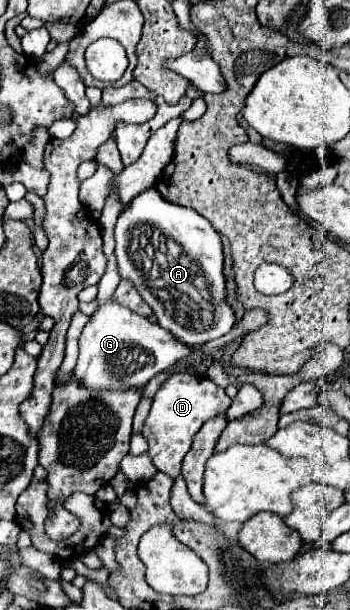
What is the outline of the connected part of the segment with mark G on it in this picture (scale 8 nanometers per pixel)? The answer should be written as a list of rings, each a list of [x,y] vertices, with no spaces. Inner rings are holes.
[[[112,191],[106,199],[105,206],[99,217],[101,233],[105,235],[105,255],[107,255],[107,271],[99,281],[99,295],[97,295],[97,311],[89,317],[87,325],[81,331],[79,337],[79,359],[73,377],[83,389],[107,389],[107,391],[127,391],[127,389],[143,389],[157,373],[165,371],[167,367],[181,361],[185,355],[191,353],[189,347],[183,343],[177,343],[169,331],[157,327],[157,323],[151,323],[149,319],[129,311],[127,307],[121,307],[113,295],[119,285],[117,275],[117,263],[113,259],[113,223],[117,219],[124,206],[118,199],[116,191]]]

